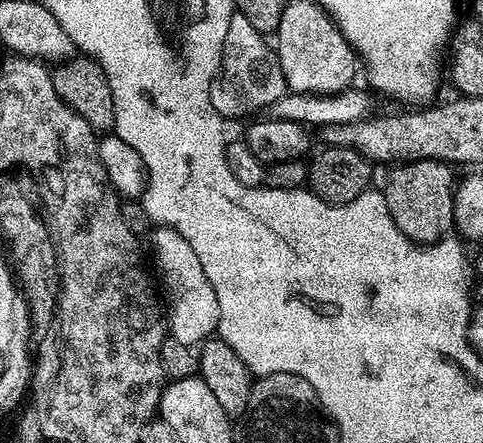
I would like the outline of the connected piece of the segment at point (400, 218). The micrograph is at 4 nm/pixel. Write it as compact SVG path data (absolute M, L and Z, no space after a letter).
M426 158L420 162L404 162L396 165L395 170L387 178L387 183L381 186L385 196L385 204L389 208L389 216L393 216L393 224L416 244L434 244L448 237L455 226L455 187L457 178L451 175L452 167L445 162L434 162Z

